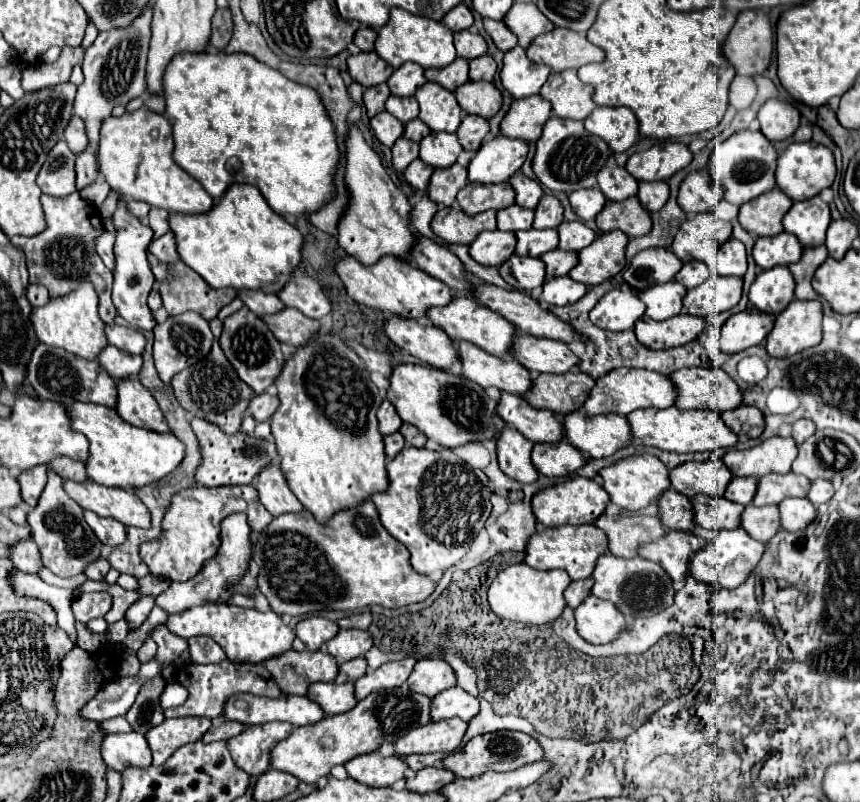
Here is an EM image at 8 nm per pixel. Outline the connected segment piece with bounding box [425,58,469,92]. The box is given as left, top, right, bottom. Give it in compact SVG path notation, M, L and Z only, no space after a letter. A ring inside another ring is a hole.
M457 58L457 60L453 60L449 66L445 66L445 68L429 68L429 70L425 70L425 78L429 80L429 82L435 82L435 84L441 84L443 88L447 88L447 90L455 90L457 86L461 86L461 84L465 84L467 80L469 80L469 64L467 64L467 60L463 60L463 58Z

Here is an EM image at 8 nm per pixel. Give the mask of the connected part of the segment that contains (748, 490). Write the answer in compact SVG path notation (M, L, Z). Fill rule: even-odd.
M733 478L727 486L725 498L747 506L757 492L757 484L759 484L759 478Z

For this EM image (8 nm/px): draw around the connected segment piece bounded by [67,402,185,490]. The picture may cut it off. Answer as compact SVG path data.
M85 402L71 404L67 406L67 410L75 430L85 434L91 444L87 474L97 484L123 490L143 488L169 476L185 458L185 446L175 436L163 436L145 428L141 430L137 426L131 426L115 410Z

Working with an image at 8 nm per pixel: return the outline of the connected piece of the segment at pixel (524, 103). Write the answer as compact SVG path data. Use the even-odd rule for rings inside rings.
M537 94L513 100L509 112L501 122L501 134L525 142L535 142L541 136L543 124L549 120L549 116L551 102Z

